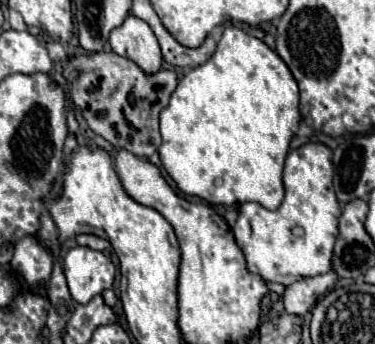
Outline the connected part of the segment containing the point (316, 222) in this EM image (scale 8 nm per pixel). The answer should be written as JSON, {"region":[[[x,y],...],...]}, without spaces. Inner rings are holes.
{"region":[[[305,144],[289,152],[285,160],[285,200],[275,212],[253,202],[239,206],[239,218],[233,226],[233,234],[247,258],[247,268],[253,274],[259,274],[263,280],[289,286],[297,282],[297,278],[317,276],[331,270],[331,254],[341,216],[335,190],[331,190],[331,178],[331,150],[323,144]],[[295,226],[303,228],[303,236],[293,234]]]}

